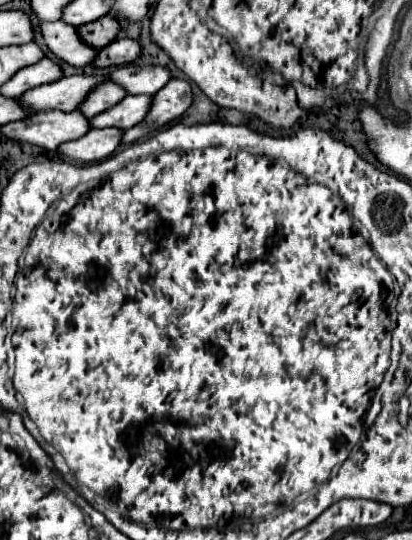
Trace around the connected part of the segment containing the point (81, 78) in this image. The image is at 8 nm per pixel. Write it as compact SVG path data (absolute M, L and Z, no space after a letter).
M73 75L63 77L53 83L35 87L33 91L27 91L17 99L21 107L27 107L33 113L39 111L75 111L75 107L81 103L81 99L101 81L107 77L93 77L93 75Z

